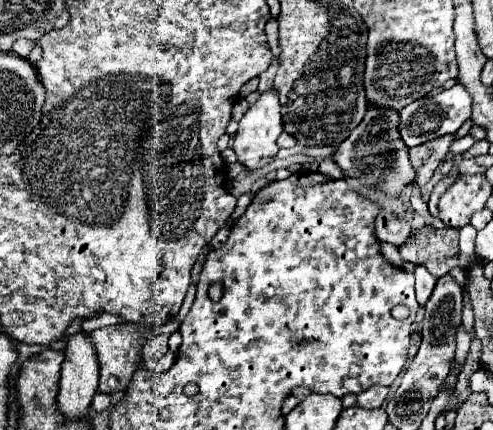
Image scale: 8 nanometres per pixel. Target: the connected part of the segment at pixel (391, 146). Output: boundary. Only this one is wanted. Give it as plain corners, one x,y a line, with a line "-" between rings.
369,106
359,128
355,128
351,136
337,148
335,160
341,166
341,170
345,170
351,178
377,186
379,190
391,196
401,196
403,190
411,186
411,182
415,180
415,170
409,164
409,154
407,154
409,150
399,136
397,124
399,124
397,110

